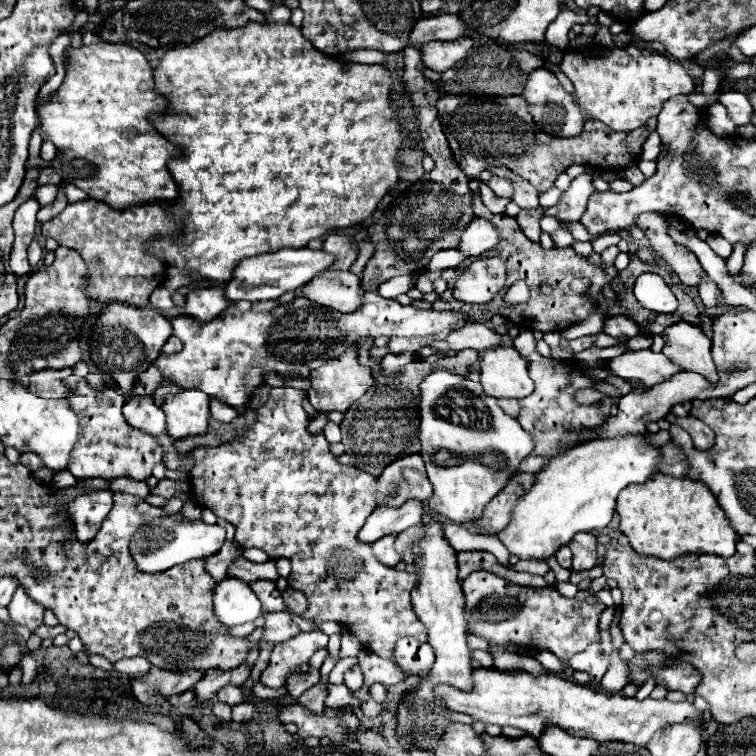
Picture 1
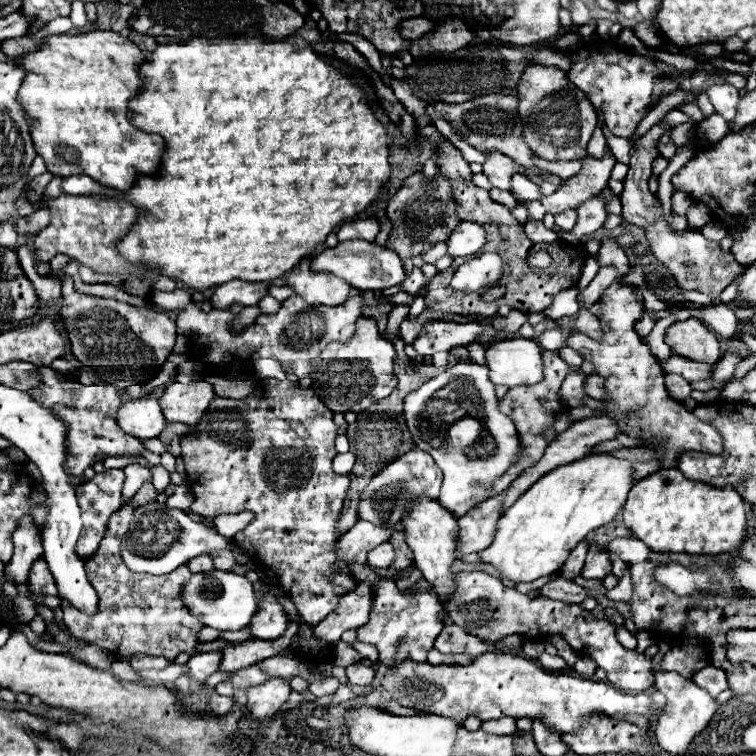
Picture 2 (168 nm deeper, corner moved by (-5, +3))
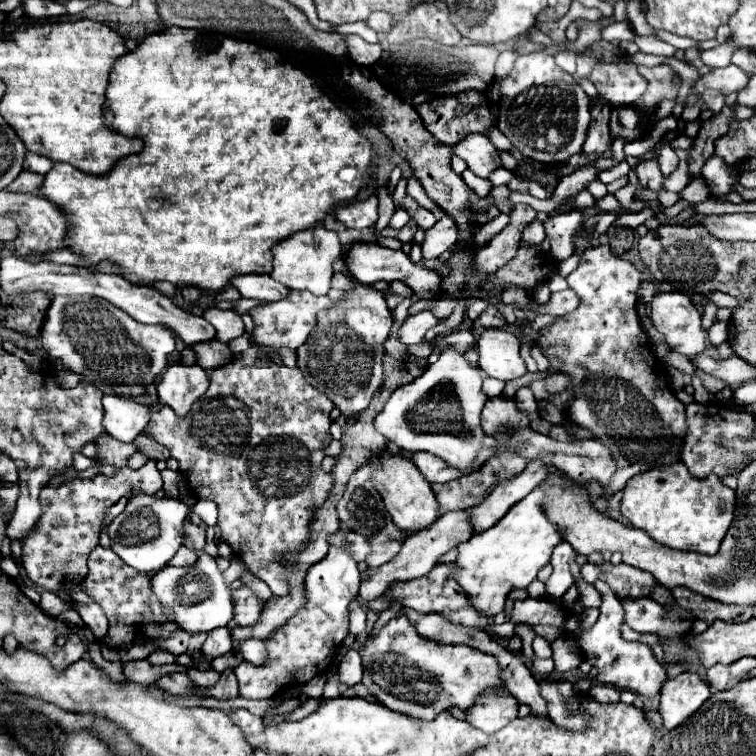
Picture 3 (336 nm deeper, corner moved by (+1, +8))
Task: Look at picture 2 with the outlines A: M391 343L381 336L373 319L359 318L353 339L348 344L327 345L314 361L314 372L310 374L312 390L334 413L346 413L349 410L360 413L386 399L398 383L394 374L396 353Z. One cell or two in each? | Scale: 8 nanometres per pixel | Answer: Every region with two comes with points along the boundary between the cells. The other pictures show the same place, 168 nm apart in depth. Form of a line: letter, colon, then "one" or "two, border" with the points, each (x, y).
A: one

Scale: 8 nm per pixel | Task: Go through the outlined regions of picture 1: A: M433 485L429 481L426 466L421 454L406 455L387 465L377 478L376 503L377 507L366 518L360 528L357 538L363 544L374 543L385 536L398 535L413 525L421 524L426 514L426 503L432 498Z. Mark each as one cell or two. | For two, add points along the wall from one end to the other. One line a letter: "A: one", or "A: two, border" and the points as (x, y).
A: two, border (425, 503), (408, 499), (396, 506), (377, 506)

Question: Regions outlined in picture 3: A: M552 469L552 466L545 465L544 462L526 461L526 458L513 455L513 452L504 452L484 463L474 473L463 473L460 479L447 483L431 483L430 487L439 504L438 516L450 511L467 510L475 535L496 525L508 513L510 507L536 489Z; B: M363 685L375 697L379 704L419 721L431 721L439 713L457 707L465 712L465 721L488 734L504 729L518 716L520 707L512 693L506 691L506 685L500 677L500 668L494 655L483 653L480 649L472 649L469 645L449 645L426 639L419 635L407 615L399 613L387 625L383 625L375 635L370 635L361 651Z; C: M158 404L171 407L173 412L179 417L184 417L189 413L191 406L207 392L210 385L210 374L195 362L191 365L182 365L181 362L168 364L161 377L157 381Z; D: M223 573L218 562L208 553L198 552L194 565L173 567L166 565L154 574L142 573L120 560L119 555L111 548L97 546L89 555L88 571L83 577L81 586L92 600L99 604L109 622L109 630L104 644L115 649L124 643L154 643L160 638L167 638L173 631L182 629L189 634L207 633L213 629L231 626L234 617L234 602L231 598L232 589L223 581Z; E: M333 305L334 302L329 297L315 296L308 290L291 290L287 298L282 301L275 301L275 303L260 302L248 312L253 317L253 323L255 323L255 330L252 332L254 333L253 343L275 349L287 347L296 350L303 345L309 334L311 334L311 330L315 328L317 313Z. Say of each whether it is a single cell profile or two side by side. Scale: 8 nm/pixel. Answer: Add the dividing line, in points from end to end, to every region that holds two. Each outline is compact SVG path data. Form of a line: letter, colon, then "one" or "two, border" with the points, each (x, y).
A: two, border (528, 461), (520, 472), (501, 480), (481, 502), (465, 509)
B: two, border (505, 688), (485, 689), (465, 711)
C: one
D: two, border (150, 574), (150, 590), (158, 601), (162, 613), (178, 628)
E: one

